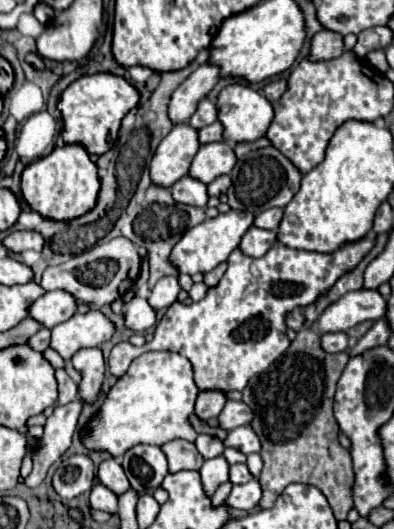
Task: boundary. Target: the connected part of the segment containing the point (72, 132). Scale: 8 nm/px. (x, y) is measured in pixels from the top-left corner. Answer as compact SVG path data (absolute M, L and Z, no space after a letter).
M92 74L92 76L82 76L74 80L60 96L58 110L62 112L64 120L64 130L62 138L66 144L82 144L90 154L104 154L108 152L120 130L122 118L132 110L140 100L138 90L124 78L114 76L114 74Z

